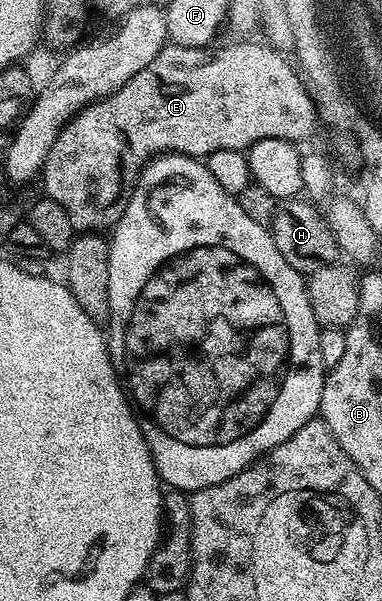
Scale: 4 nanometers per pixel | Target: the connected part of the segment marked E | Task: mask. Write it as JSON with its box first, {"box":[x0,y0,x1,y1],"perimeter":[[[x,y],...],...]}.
{"box":[40,38,320,234],"perimeter":[[[250,38],[243,40],[243,44],[230,44],[227,48],[189,48],[167,43],[140,74],[128,78],[111,96],[76,113],[62,127],[56,142],[52,142],[52,150],[48,150],[40,181],[46,187],[45,195],[68,210],[75,233],[102,234],[113,229],[128,206],[132,186],[138,183],[142,169],[159,154],[205,158],[216,150],[248,150],[264,138],[299,142],[313,134],[320,117],[299,69],[276,49],[253,44]]]}

